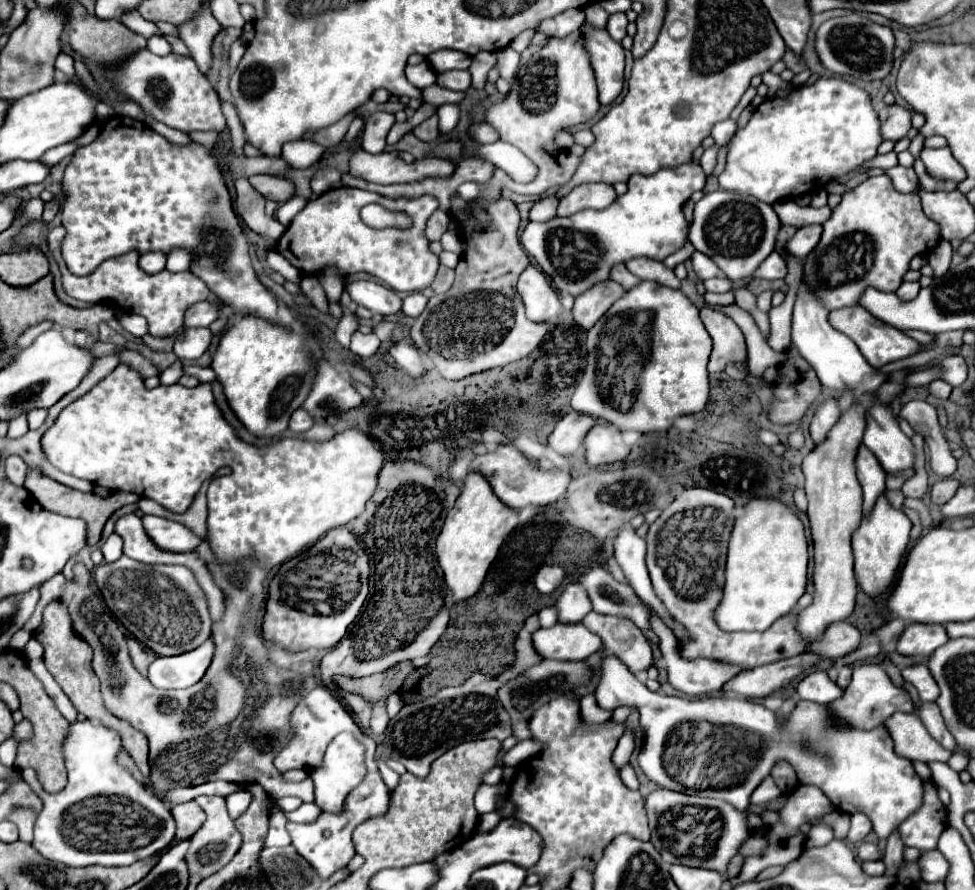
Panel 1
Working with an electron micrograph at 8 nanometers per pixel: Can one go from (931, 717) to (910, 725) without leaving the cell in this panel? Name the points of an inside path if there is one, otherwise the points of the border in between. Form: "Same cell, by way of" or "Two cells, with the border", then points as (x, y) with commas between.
Two cells, with the border (916, 712), (922, 720), (926, 731), (942, 747), (953, 752)

